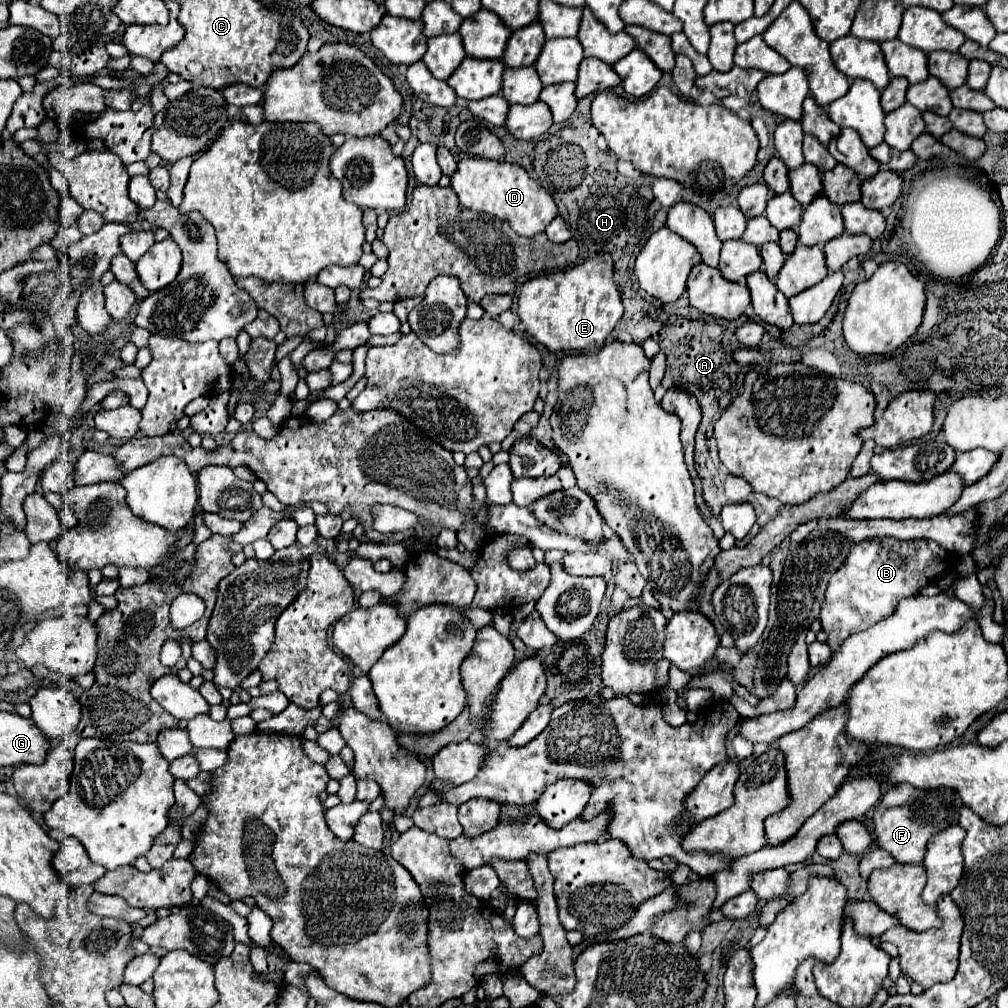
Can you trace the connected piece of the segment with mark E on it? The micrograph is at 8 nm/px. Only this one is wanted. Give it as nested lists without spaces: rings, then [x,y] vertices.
[[[602,252],[574,268],[526,280],[518,298],[518,314],[526,332],[550,352],[600,350],[624,314],[620,292],[612,276],[612,258]]]

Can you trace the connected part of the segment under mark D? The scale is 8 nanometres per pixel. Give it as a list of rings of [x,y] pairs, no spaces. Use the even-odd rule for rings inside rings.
[[[462,158],[458,170],[450,178],[452,190],[458,194],[460,204],[474,212],[486,212],[500,220],[510,222],[514,232],[532,238],[546,230],[546,226],[558,214],[552,196],[534,182],[528,172],[518,164],[486,160],[486,158]]]

